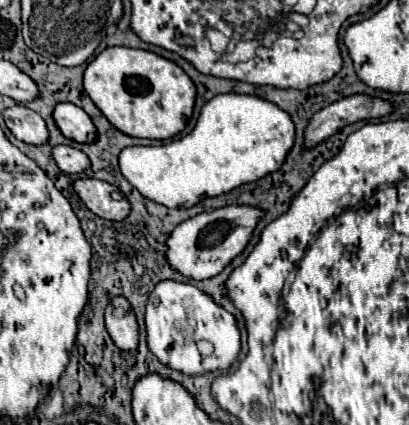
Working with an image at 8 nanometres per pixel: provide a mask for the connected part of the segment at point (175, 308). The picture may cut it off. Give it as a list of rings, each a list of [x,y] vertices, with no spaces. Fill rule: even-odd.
[[[161,280],[149,294],[145,324],[149,350],[163,364],[189,376],[213,370],[227,370],[241,352],[241,332],[235,316],[193,284],[177,280]],[[199,340],[209,340],[213,344],[215,350],[211,356],[203,356],[197,350]]]

